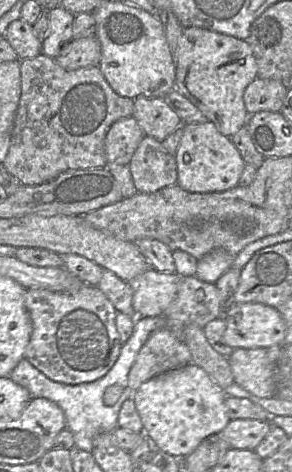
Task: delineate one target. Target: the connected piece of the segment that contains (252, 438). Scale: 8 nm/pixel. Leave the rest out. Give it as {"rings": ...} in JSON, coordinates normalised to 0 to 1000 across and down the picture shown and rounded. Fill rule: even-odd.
{"rings":[[[856,888],[788,890],[743,922],[791,951],[870,953],[932,909],[928,892]]]}

